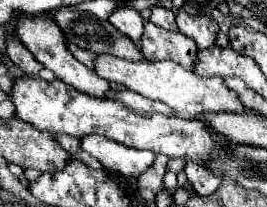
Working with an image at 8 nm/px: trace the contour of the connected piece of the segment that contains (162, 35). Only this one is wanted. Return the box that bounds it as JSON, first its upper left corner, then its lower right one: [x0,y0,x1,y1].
[140,20,196,68]

